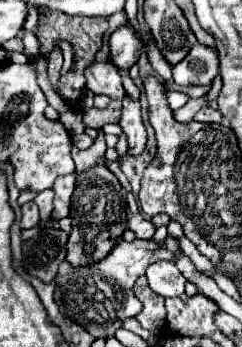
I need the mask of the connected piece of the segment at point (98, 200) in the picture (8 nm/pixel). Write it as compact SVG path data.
M97 165L89 171L77 175L77 189L71 201L71 221L73 231L67 241L67 261L73 267L85 267L87 263L97 263L107 257L107 251L115 247L115 243L123 237L127 229L127 203L125 189L119 179L105 167Z

